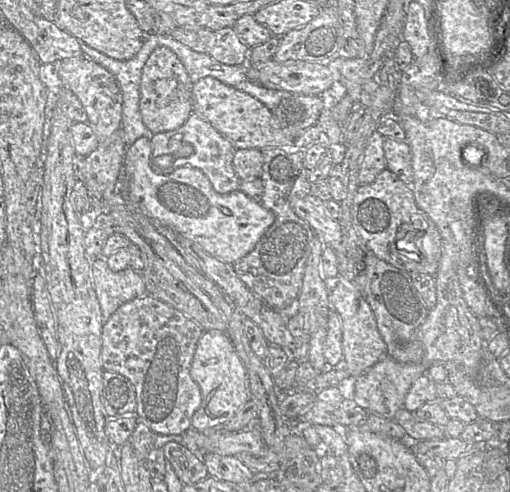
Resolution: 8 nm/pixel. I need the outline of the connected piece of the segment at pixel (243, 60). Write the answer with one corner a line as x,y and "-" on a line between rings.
232,27
214,32
214,45
208,54
225,65
246,66
251,48
244,45

